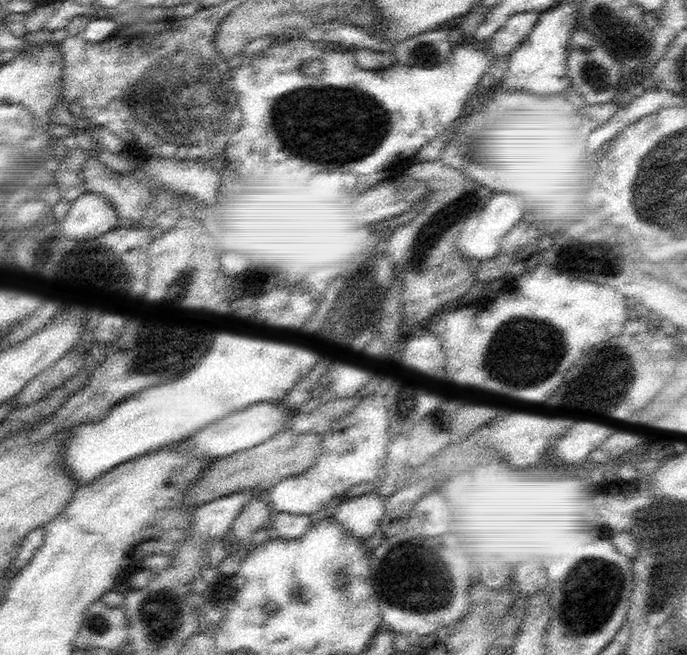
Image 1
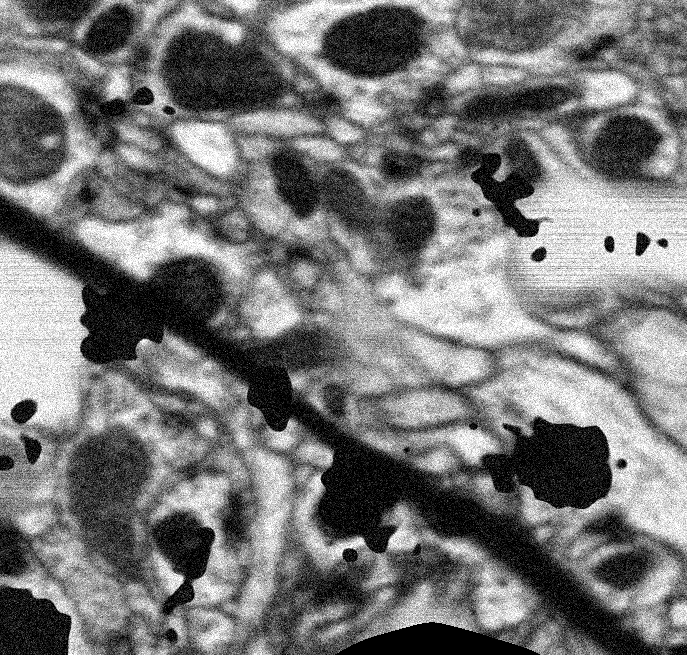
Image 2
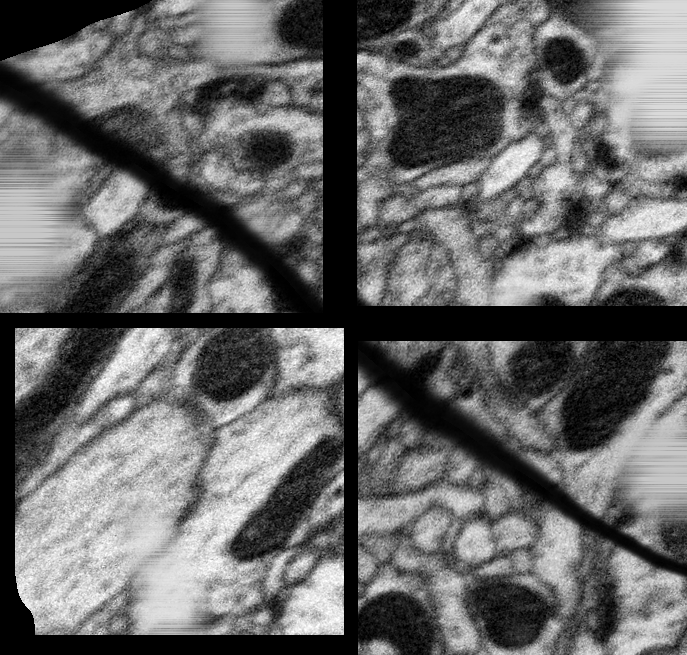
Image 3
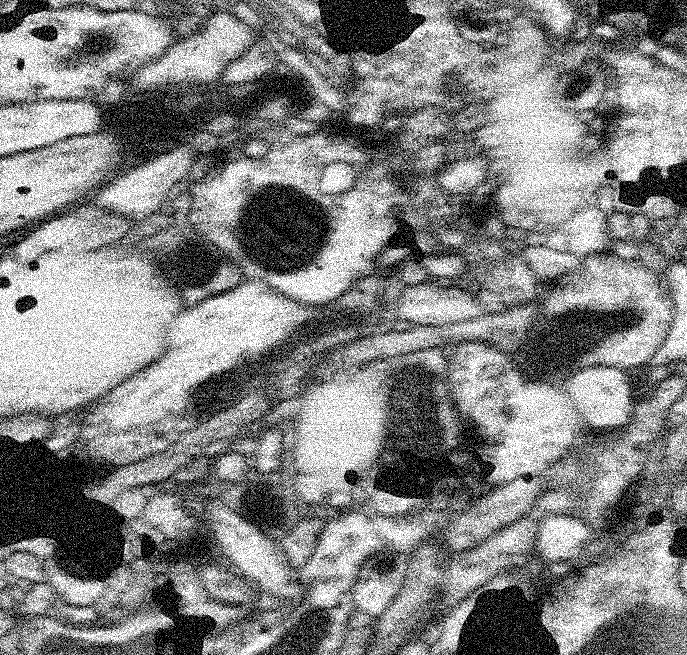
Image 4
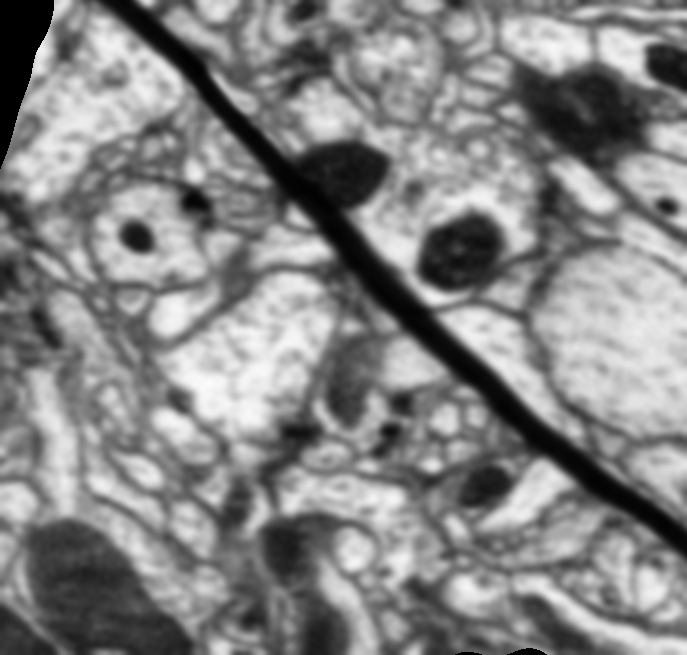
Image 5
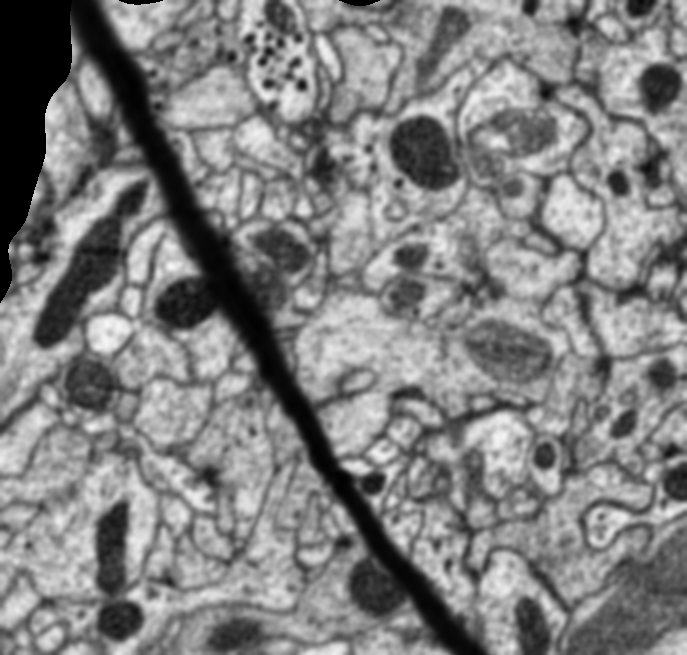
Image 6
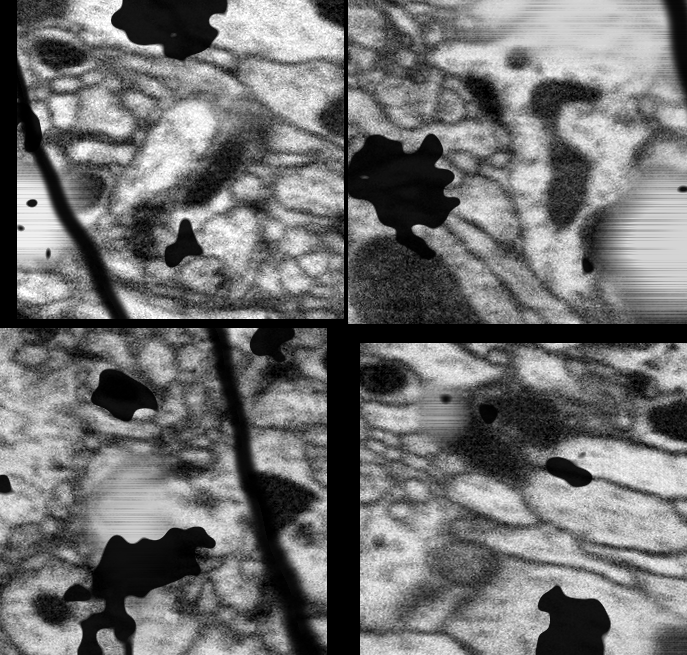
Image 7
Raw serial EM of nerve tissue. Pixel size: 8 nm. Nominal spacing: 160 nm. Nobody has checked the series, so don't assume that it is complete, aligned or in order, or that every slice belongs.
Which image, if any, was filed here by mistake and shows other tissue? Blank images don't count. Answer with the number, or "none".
6

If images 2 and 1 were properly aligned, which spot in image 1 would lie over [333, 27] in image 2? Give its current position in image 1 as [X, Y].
[372, 105]

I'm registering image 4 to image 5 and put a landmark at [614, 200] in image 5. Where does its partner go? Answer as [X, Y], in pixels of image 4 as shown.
[152, 177]

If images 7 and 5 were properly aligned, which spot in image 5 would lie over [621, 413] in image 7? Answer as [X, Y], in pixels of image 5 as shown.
[678, 84]

